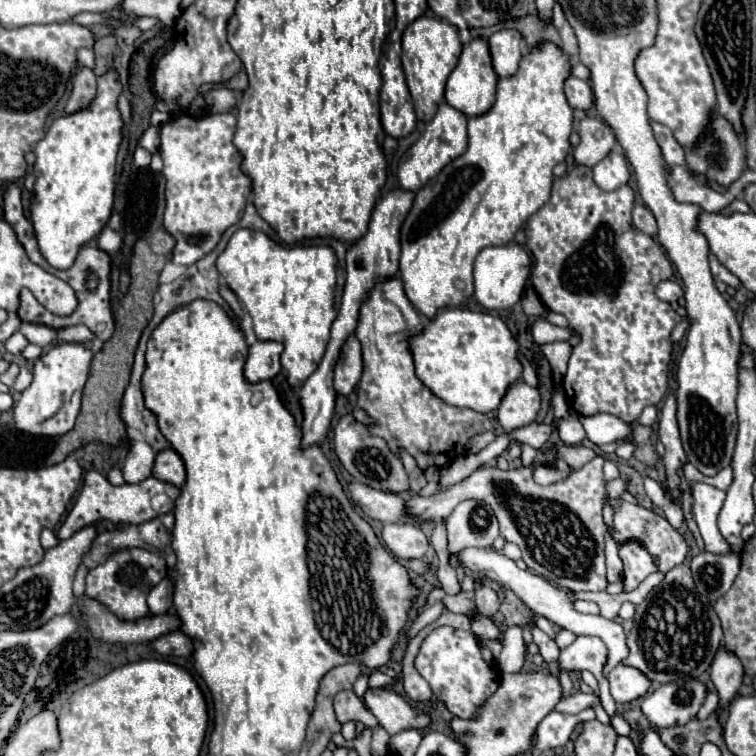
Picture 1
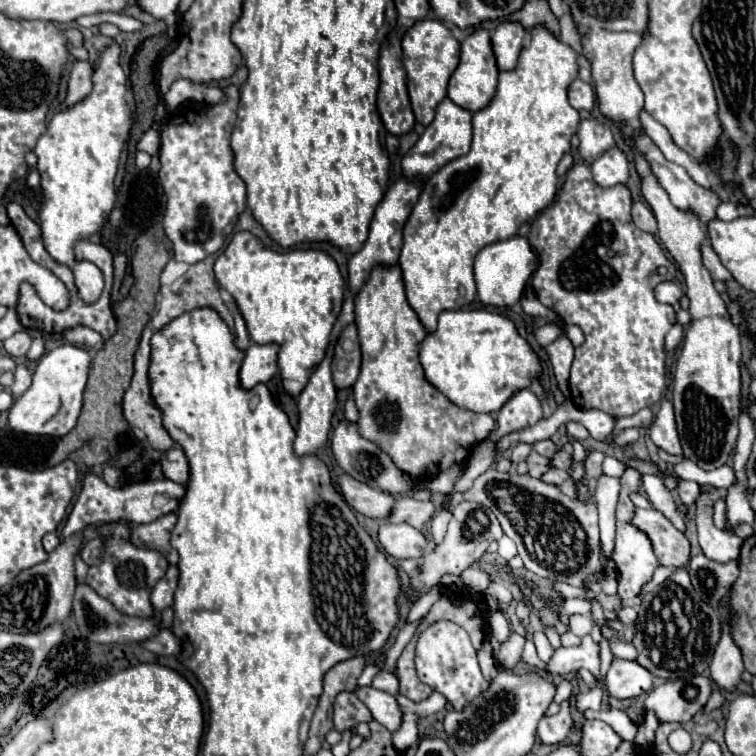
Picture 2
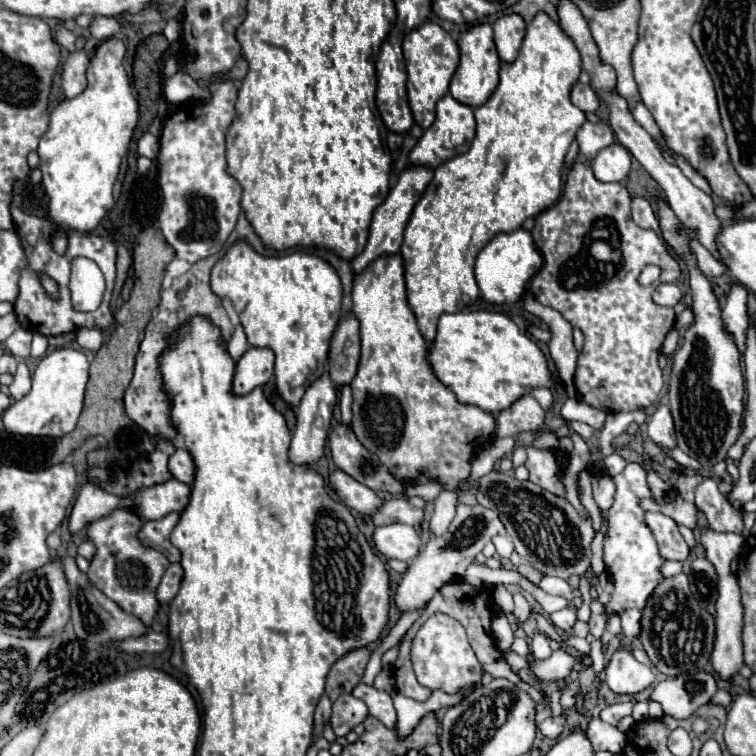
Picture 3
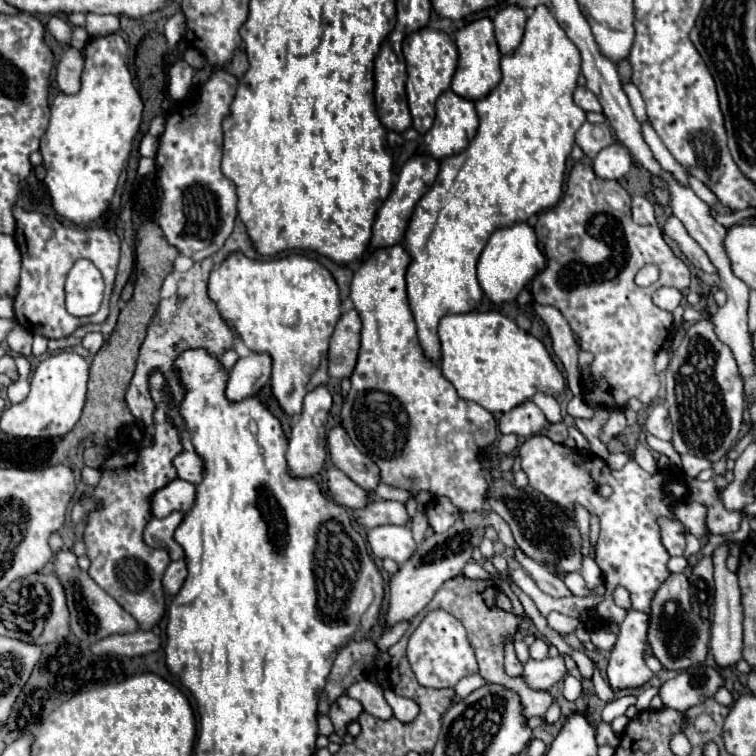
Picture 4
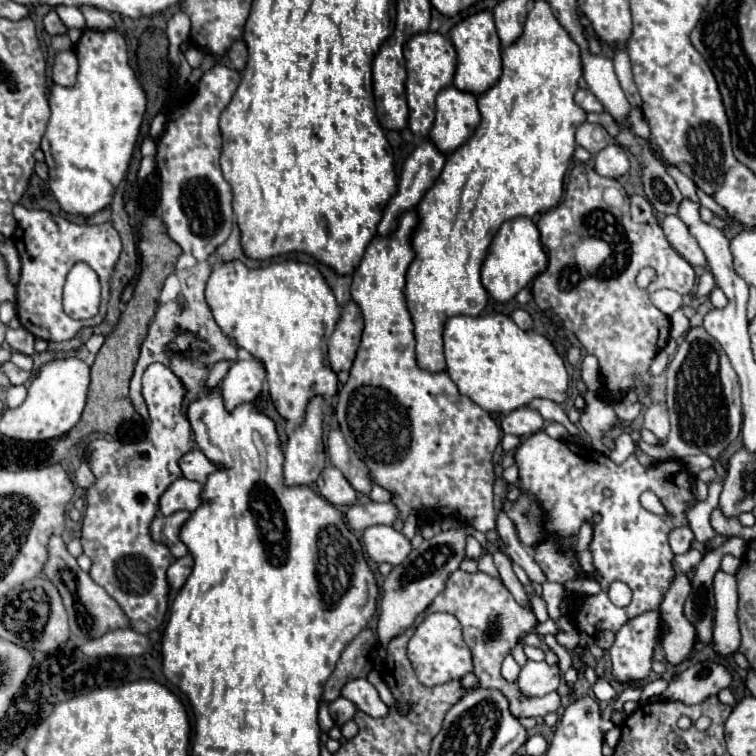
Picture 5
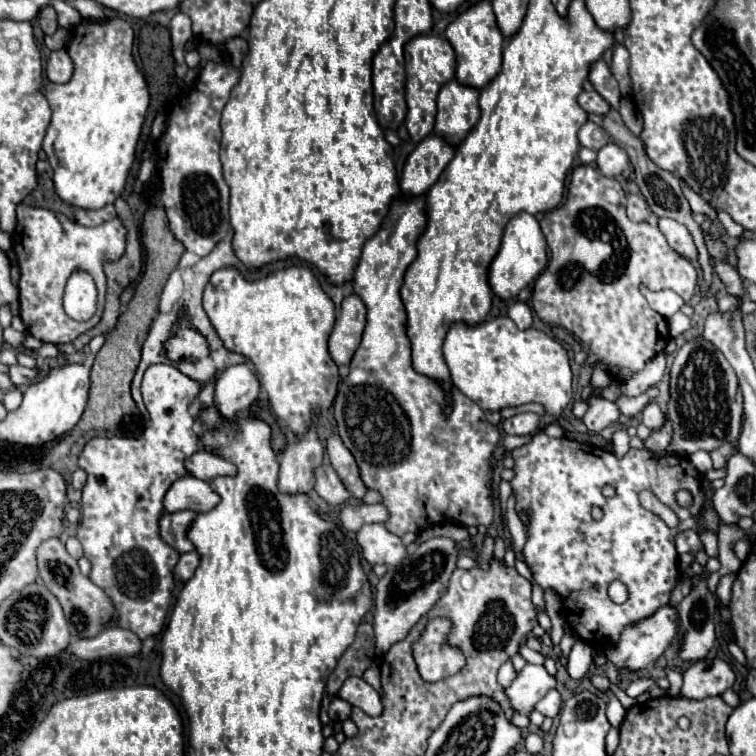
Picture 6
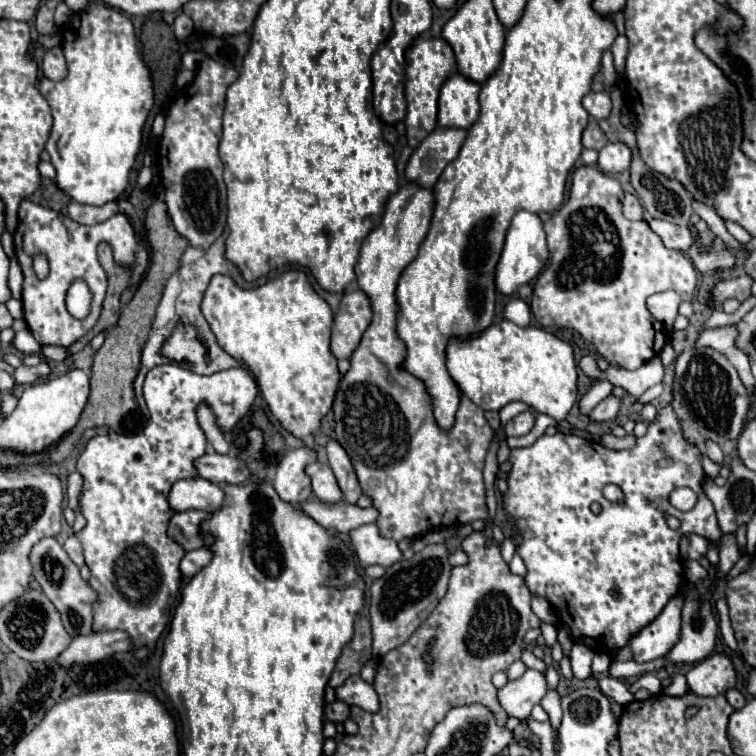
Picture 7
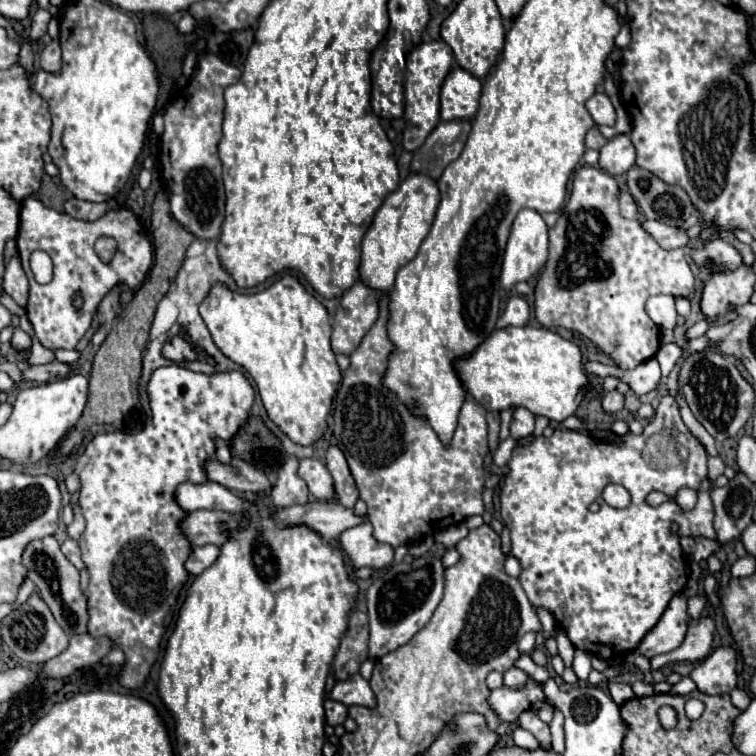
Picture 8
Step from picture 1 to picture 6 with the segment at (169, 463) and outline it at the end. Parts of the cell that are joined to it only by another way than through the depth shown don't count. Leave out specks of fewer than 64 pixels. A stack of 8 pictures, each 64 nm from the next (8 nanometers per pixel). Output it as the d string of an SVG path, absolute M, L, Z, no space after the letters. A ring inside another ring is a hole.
M200 450L194 456L190 456L186 460L186 468L192 476L196 476L200 480L206 480L206 482L212 482L218 476L230 476L232 478L238 472L236 466L230 460L226 460L218 454L206 452L206 450Z

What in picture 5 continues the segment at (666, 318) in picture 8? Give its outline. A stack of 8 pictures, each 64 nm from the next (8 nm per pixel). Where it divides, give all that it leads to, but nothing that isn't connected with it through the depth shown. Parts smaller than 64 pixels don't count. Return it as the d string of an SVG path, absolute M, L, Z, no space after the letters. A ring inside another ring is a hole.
M656 290L650 294L650 302L664 312L666 316L670 316L672 312L676 312L682 306L682 296L674 290Z

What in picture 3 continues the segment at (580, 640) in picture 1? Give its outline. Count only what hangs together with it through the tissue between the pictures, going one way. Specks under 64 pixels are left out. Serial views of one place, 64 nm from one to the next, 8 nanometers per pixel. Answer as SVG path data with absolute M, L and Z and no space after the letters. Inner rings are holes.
M556 650L548 660L534 660L528 664L528 668L532 670L538 684L546 684L568 678L574 664L576 664L574 656L570 656L564 650Z

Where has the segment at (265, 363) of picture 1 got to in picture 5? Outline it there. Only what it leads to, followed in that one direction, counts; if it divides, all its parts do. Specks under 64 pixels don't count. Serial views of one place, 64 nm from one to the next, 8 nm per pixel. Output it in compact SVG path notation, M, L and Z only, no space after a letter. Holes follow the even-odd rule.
M258 360L234 362L220 384L220 394L226 410L234 410L240 404L254 402L262 390L264 366Z

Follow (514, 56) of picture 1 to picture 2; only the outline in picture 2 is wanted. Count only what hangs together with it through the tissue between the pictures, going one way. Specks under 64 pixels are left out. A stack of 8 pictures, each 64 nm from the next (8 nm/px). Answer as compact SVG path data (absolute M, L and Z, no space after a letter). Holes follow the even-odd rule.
M502 22L492 32L492 48L500 70L512 70L522 50L526 30L520 22Z

